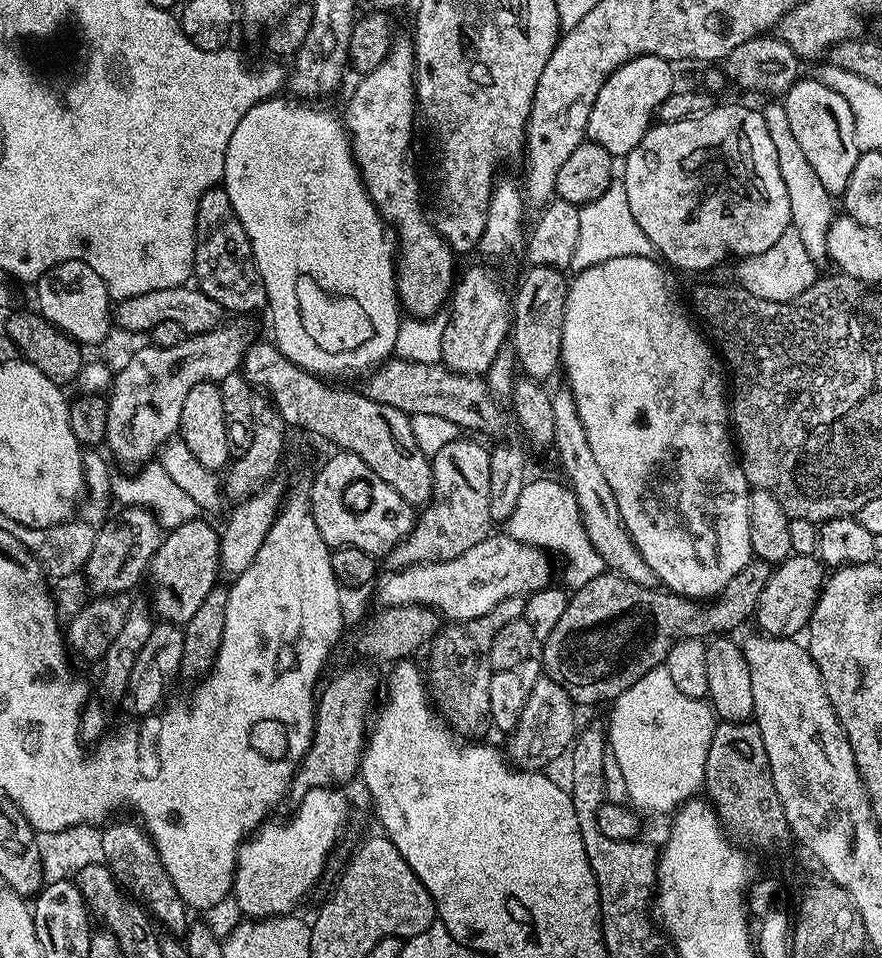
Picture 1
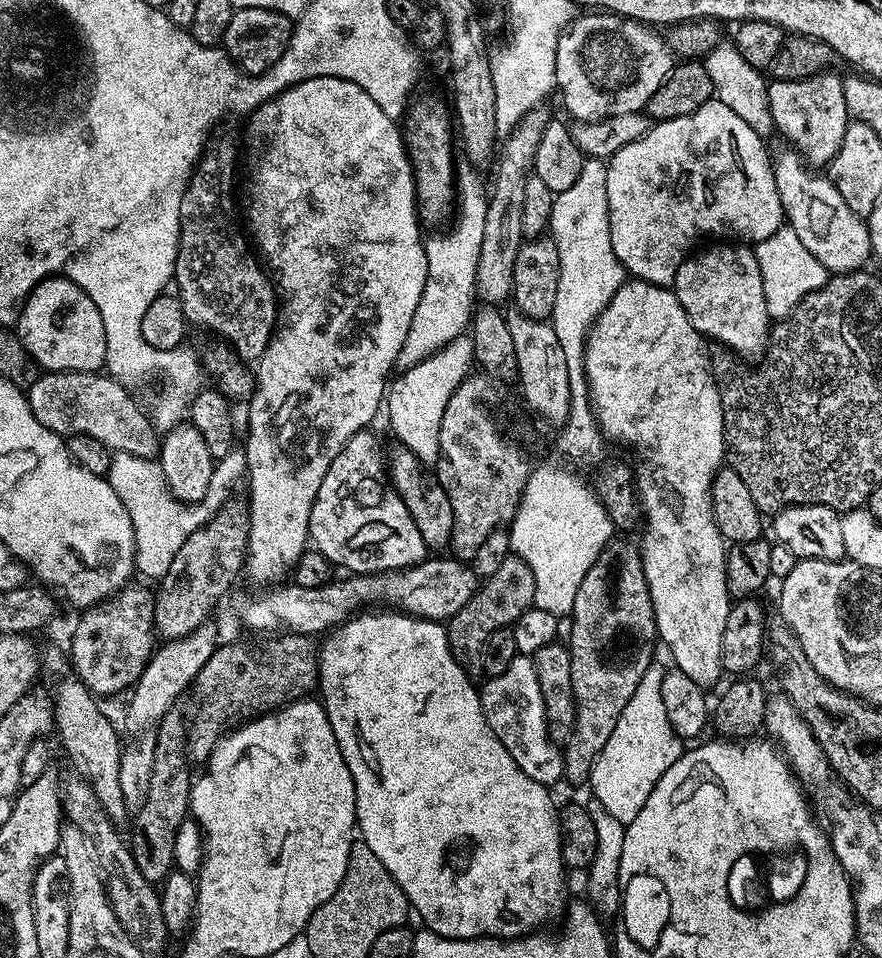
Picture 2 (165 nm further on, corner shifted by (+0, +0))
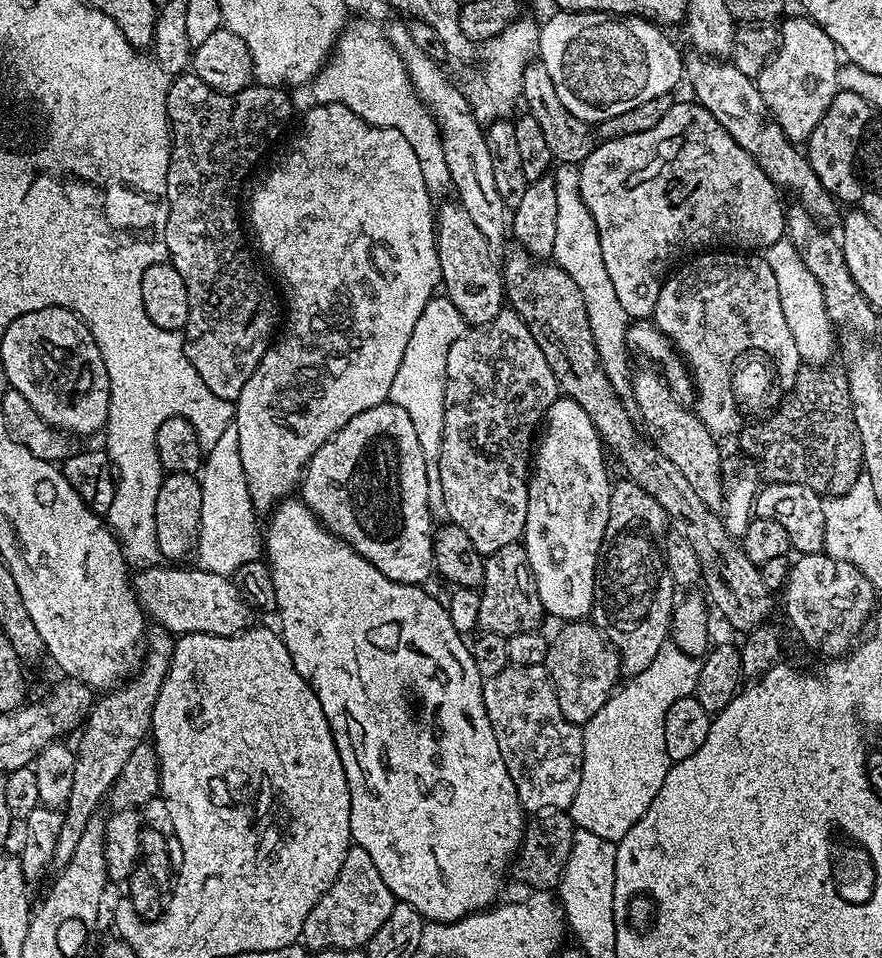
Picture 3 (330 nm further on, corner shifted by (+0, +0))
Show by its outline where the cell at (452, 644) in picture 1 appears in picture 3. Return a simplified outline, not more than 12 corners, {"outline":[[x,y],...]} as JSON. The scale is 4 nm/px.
{"outline":[[523,543],[484,562],[478,625],[546,620]]}

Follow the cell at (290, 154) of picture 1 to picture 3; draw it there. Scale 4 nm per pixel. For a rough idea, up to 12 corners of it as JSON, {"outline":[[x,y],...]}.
{"outline":[[313,104],[246,204],[288,287],[257,513],[385,403],[441,287],[414,146]]}

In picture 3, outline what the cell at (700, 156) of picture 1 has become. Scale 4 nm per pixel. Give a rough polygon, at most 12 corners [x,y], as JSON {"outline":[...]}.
{"outline":[[701,104],[578,172],[633,321],[705,250],[785,239],[777,184]]}

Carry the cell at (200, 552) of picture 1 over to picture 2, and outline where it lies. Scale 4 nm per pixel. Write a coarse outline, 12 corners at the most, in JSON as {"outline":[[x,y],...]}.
{"outline":[[125,586],[72,632],[97,698],[131,689],[158,636],[156,602]]}

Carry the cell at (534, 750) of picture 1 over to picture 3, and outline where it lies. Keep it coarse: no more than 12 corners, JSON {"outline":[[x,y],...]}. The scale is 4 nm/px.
{"outline":[[587,619],[564,622],[543,666],[571,724],[618,687],[615,645]]}

